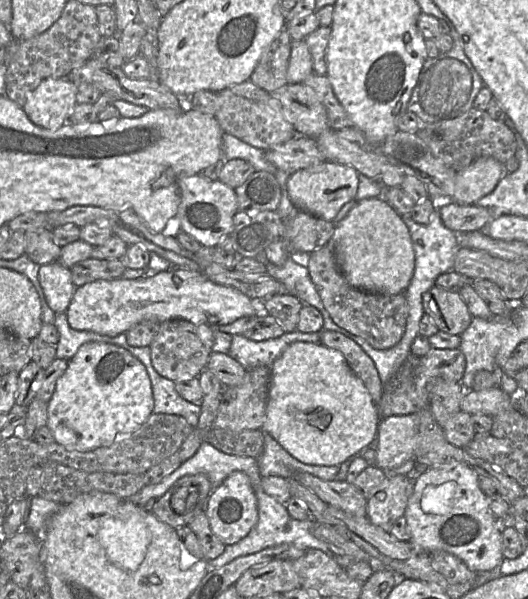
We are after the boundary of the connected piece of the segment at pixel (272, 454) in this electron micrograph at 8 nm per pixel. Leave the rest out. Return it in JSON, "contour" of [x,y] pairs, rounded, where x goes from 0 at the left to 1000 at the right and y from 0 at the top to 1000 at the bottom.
{"contour":[[[498,721],[500,751],[489,768],[489,781],[496,796],[530,795],[555,798],[564,788],[580,788],[593,795],[625,795],[642,778],[585,776],[551,761],[509,723]]]}

